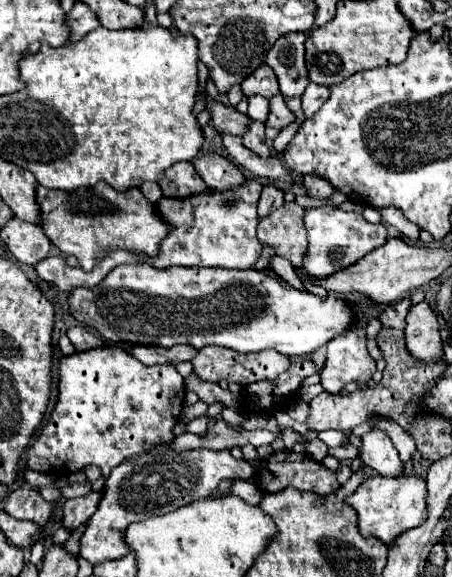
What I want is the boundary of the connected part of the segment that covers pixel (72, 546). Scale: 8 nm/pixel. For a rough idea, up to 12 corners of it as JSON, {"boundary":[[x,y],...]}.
{"boundary":[[81,525],[63,544],[67,552],[79,555],[80,539],[86,528]]}

